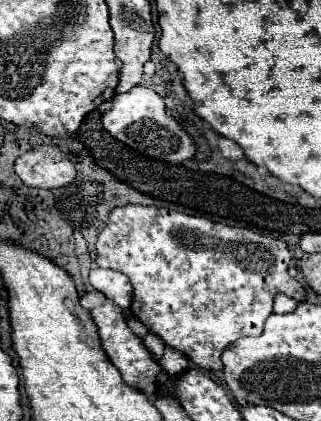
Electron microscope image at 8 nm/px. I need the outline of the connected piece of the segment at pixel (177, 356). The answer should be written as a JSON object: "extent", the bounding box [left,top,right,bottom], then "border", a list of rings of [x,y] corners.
{"extent":[160,346,188,376],"border":[[[164,346],[164,354],[160,358],[160,364],[170,376],[174,376],[174,374],[180,374],[188,368],[188,358],[180,350],[174,350],[172,346]]]}

